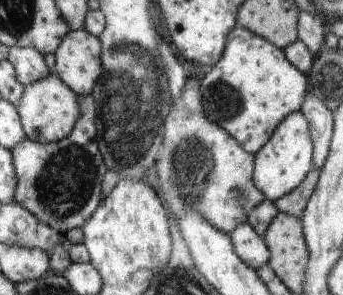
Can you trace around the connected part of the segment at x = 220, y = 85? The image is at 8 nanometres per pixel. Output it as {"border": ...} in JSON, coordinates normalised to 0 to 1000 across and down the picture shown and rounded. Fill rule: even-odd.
{"border":[[[688,85],[662,119],[662,153],[644,200],[592,261],[586,322],[592,322],[592,383],[603,390],[603,403],[650,431],[720,519],[741,525],[790,471],[790,458],[837,390],[875,373],[895,322],[895,275],[889,251],[837,207],[822,166],[723,98]]]}

